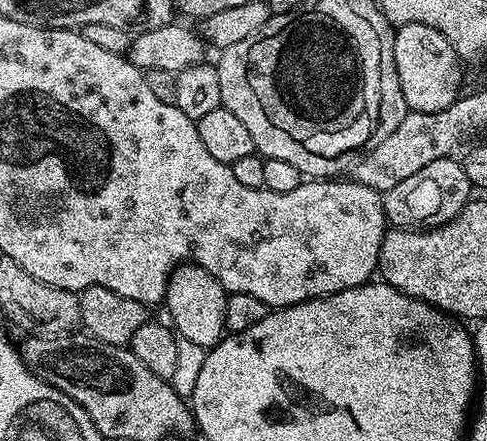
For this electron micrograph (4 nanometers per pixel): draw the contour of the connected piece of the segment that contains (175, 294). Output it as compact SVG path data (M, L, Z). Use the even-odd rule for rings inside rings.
M188 261L173 268L167 282L165 302L168 315L166 318L176 336L208 349L214 347L225 335L225 305L228 294L217 277L213 277L213 273L209 273L201 265Z

